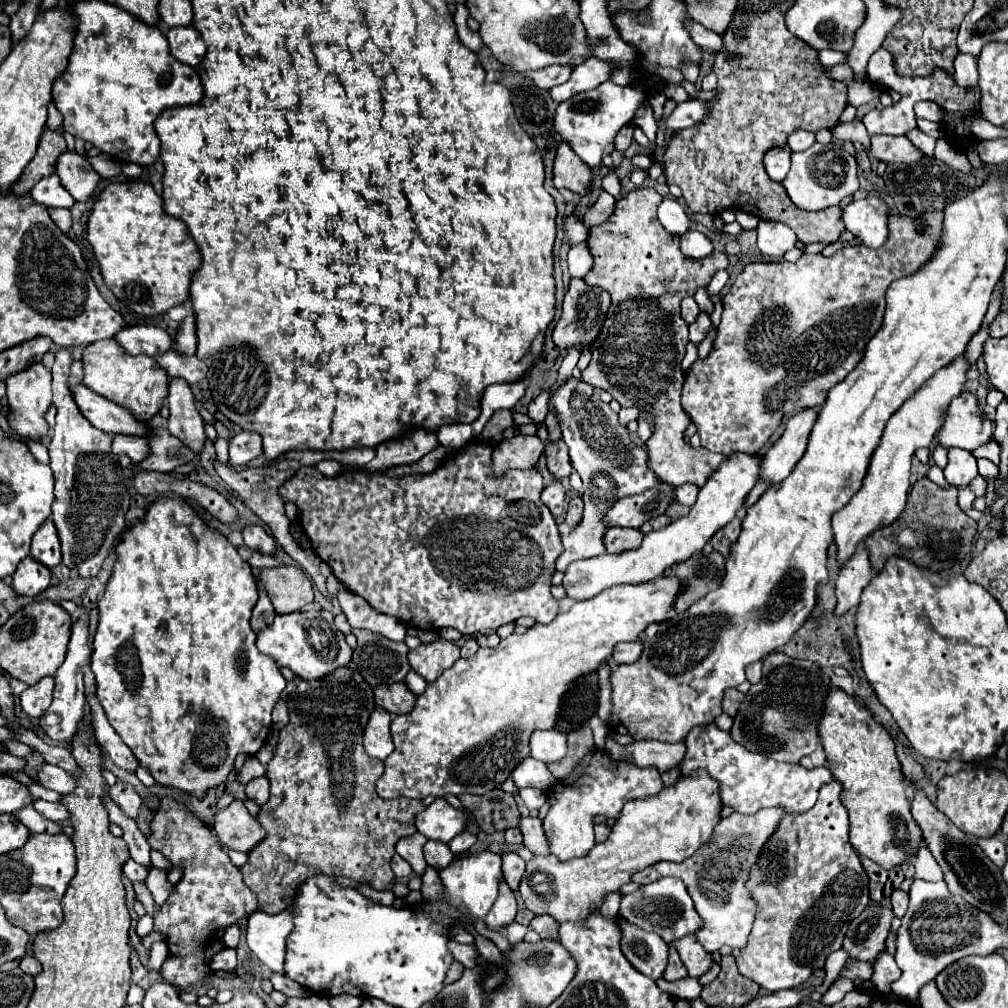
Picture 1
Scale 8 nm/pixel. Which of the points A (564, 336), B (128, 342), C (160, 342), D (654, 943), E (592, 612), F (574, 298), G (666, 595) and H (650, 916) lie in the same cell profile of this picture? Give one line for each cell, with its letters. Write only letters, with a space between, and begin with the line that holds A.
A F
B C
D
E G
H

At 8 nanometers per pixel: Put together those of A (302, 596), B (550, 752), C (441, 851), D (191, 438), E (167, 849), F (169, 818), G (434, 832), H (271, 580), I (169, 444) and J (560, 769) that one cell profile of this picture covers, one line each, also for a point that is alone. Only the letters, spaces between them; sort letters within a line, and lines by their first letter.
A H
B
C
D
E F
G
I
J

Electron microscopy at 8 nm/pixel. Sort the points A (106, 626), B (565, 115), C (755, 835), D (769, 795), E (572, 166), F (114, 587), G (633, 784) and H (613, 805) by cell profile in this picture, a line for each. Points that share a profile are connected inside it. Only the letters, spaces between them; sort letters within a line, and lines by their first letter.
A F
B
C
D
E
G H

